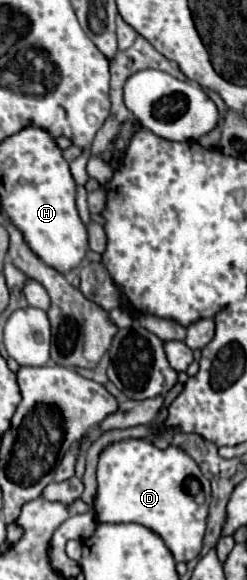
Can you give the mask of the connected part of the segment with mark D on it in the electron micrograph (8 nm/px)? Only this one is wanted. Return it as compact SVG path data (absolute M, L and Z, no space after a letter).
M125 440L105 448L99 456L97 482L99 490L93 502L95 516L101 522L137 522L159 534L177 562L189 562L199 556L205 534L207 502L197 504L185 482L195 478L203 494L209 498L209 482L199 472L199 466L183 450L169 446L161 450L147 440Z

